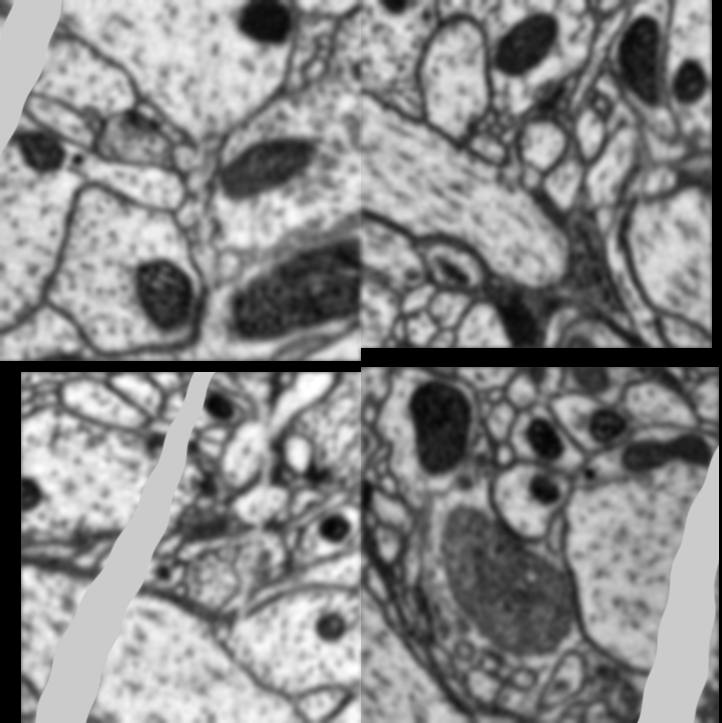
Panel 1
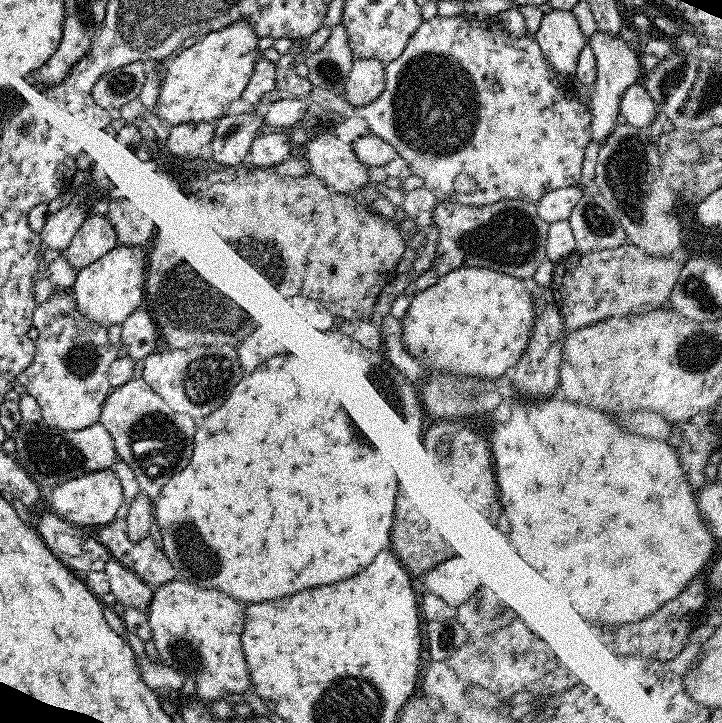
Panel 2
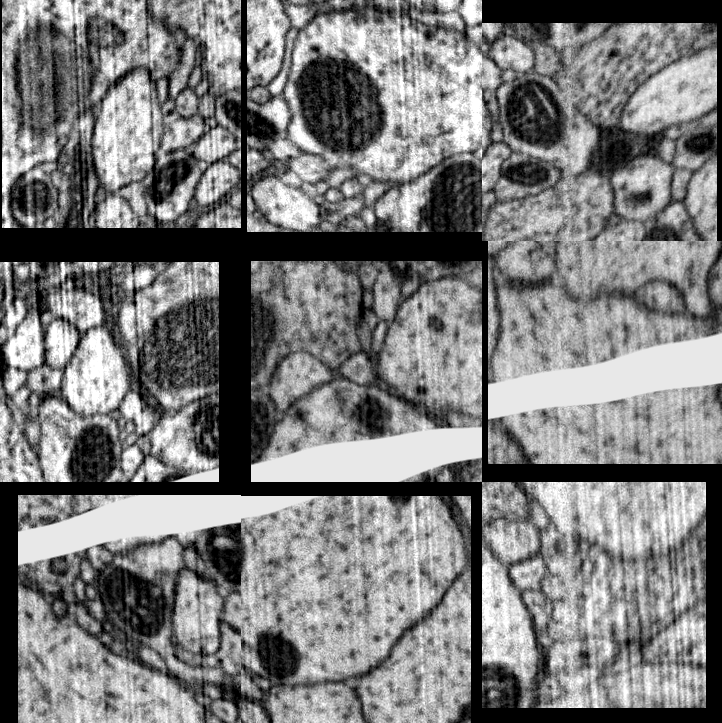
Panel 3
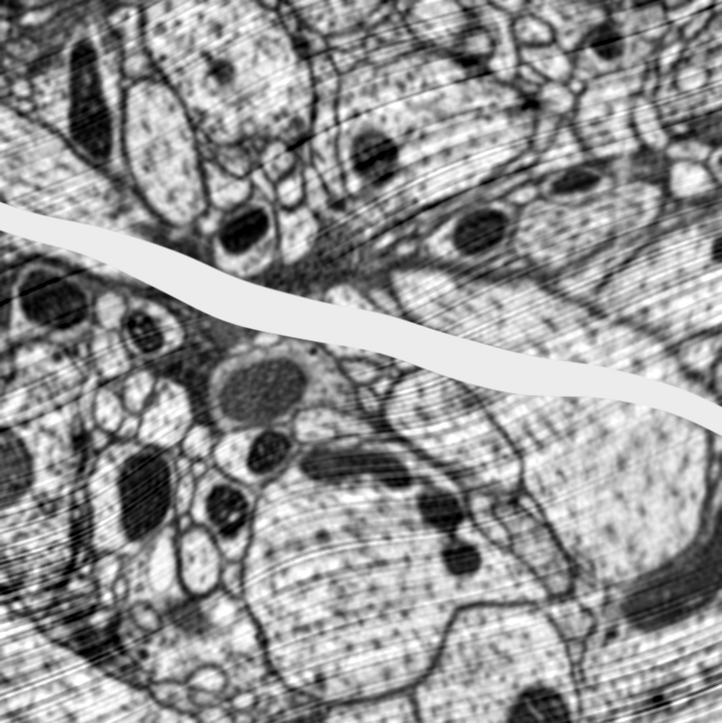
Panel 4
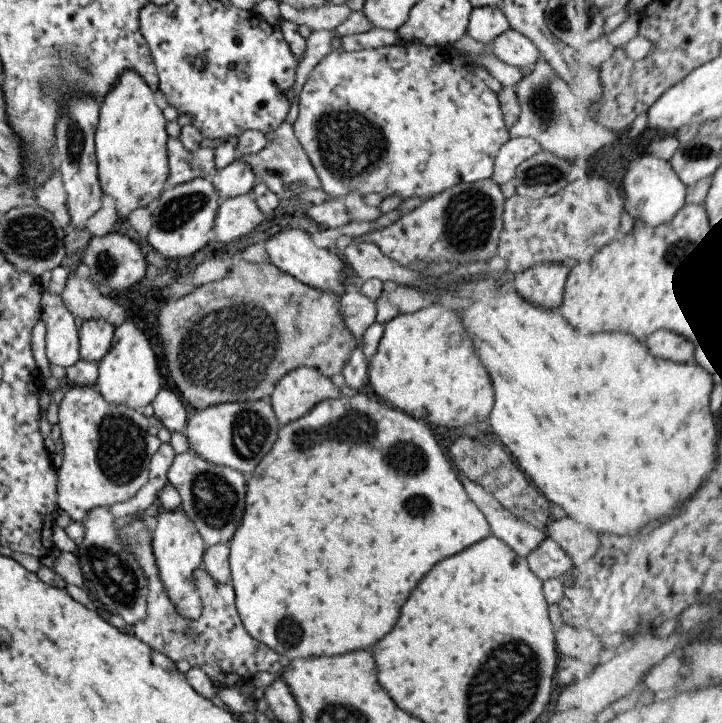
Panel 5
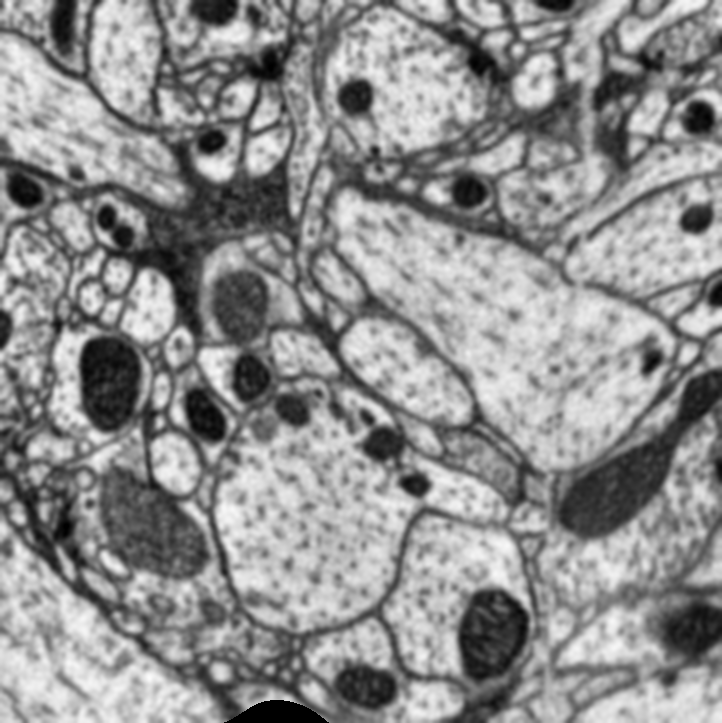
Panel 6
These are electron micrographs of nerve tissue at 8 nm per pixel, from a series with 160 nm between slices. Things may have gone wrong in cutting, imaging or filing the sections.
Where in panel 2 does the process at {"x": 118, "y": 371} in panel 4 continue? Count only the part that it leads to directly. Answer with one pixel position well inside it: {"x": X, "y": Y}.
{"x": 134, "y": 219}

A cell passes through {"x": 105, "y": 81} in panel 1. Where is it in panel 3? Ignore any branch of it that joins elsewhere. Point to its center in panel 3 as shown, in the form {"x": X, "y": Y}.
{"x": 444, "y": 351}

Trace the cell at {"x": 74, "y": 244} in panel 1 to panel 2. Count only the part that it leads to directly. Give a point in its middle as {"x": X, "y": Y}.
{"x": 337, "y": 665}

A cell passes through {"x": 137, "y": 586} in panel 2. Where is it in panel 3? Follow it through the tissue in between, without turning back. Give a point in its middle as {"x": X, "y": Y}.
{"x": 251, "y": 715}

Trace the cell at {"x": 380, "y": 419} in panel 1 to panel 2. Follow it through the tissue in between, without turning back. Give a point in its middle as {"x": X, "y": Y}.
{"x": 66, "y": 378}

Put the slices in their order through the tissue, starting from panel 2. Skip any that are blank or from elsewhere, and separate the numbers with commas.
2, 3, 5, 4, 6, 1

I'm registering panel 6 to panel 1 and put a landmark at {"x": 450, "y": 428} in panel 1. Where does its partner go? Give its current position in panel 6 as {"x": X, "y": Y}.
{"x": 119, "y": 382}

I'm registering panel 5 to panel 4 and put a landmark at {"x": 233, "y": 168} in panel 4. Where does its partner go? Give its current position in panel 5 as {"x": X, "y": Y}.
{"x": 195, "y": 149}

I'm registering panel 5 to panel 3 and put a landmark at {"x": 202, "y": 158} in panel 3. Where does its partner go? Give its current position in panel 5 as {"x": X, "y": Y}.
{"x": 206, "y": 199}

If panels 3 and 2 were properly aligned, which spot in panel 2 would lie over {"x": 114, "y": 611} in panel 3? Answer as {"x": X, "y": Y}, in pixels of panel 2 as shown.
{"x": 22, "y": 461}

